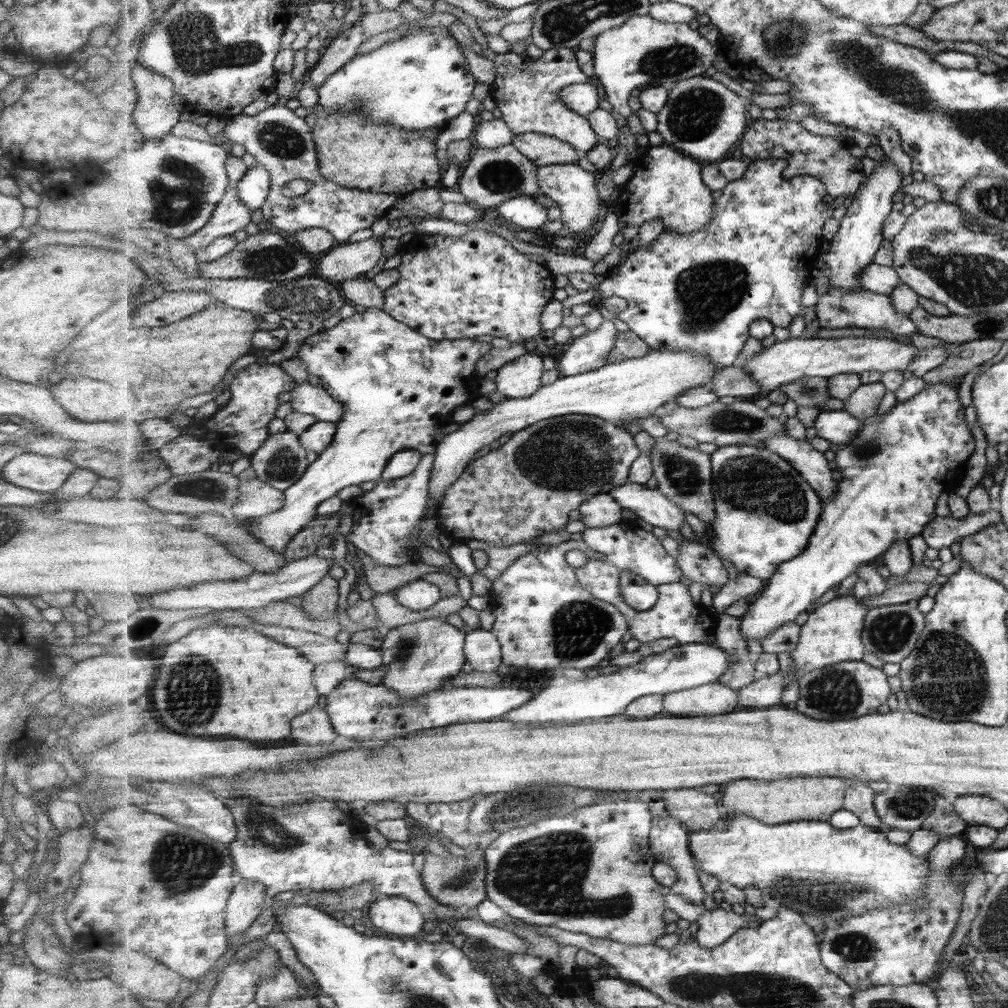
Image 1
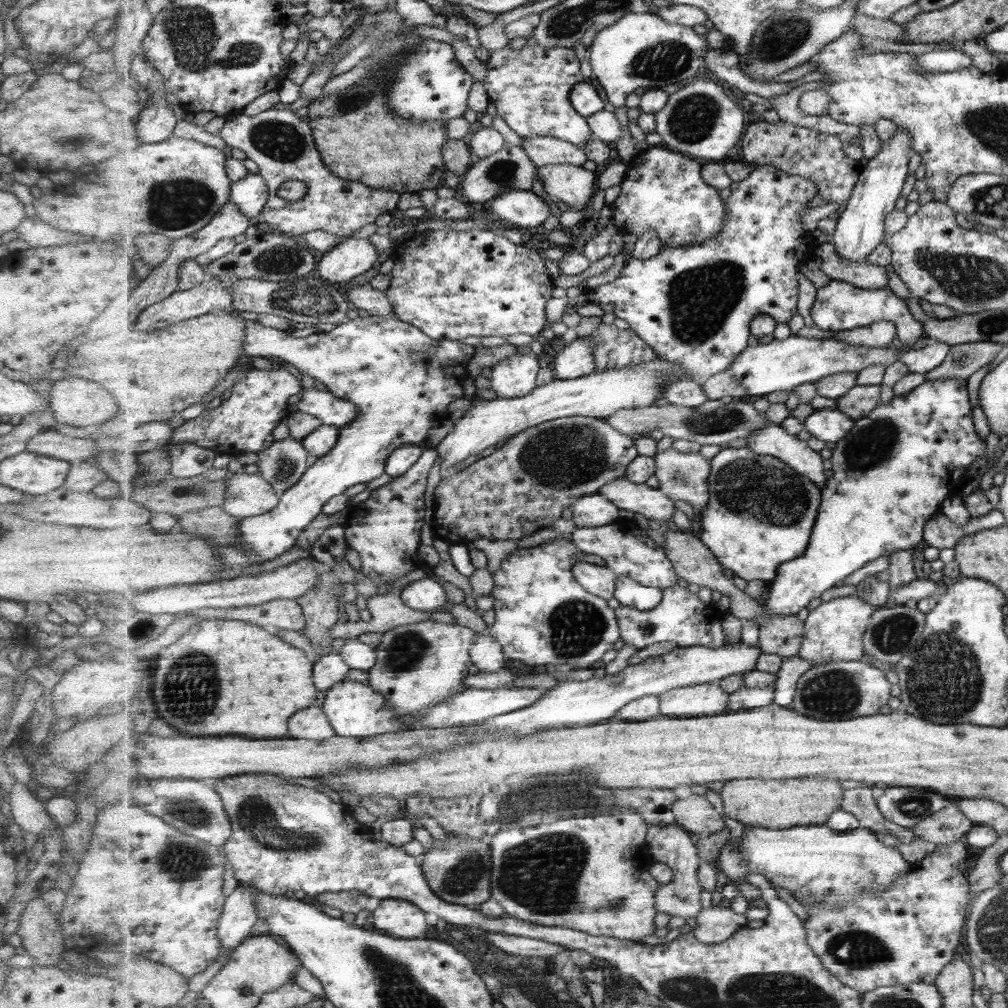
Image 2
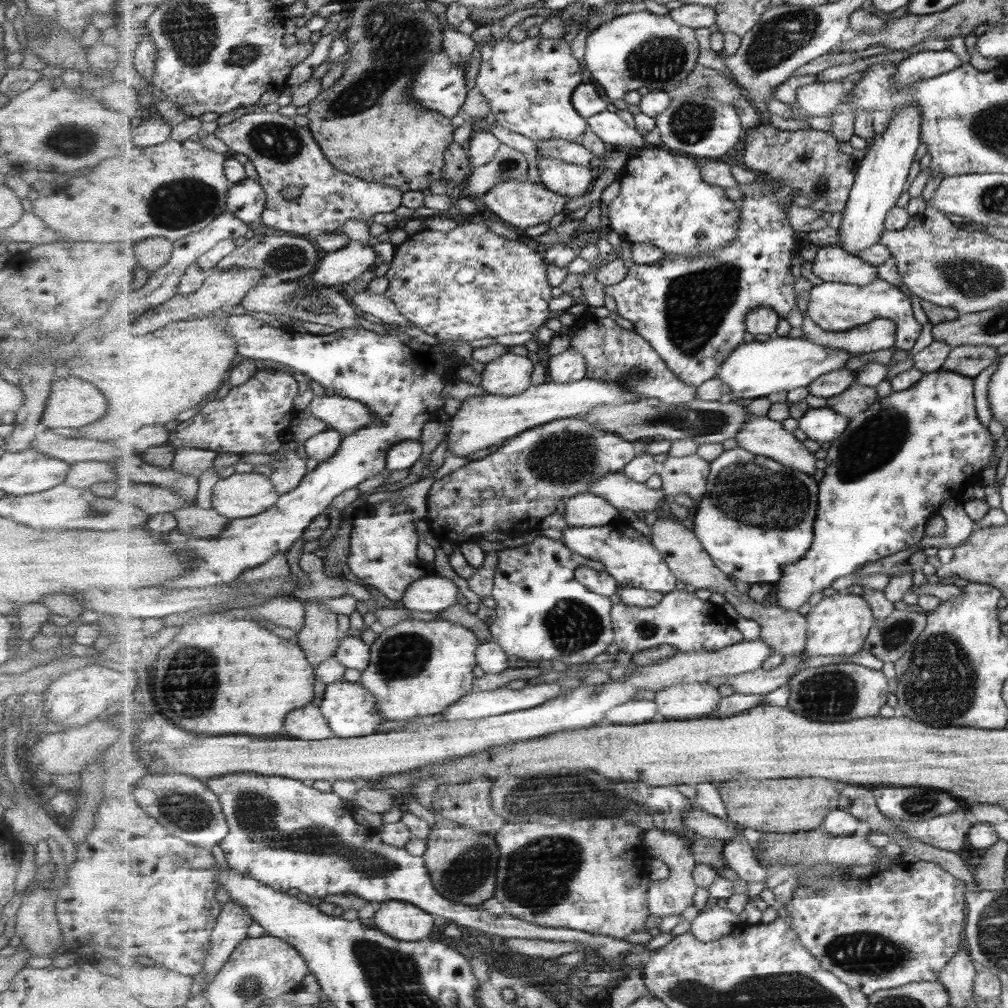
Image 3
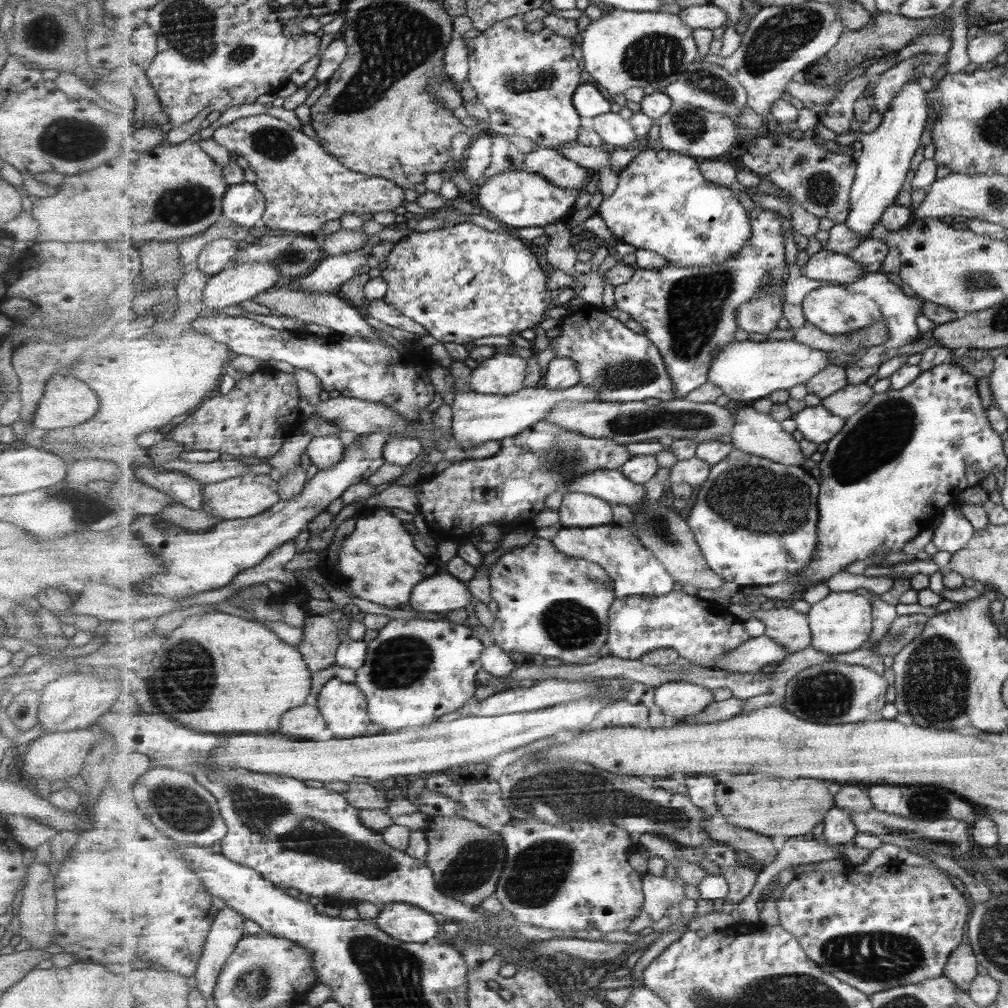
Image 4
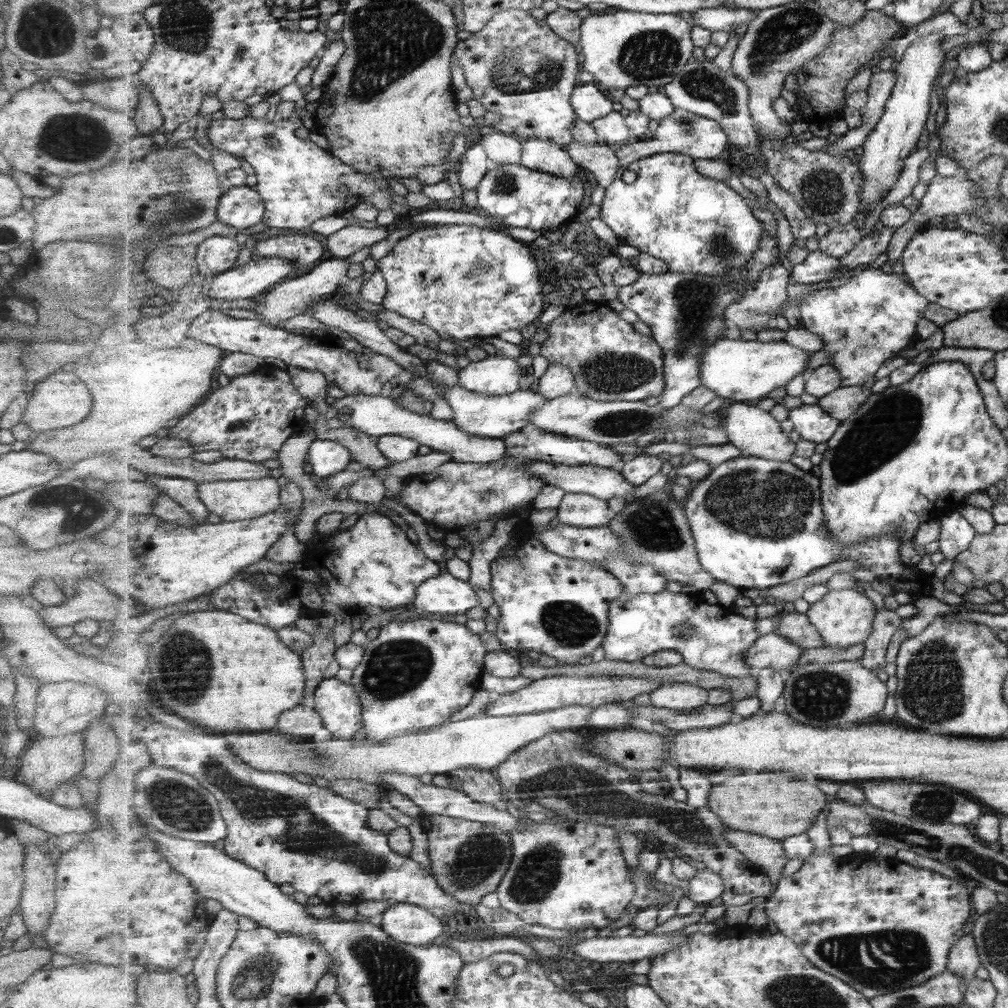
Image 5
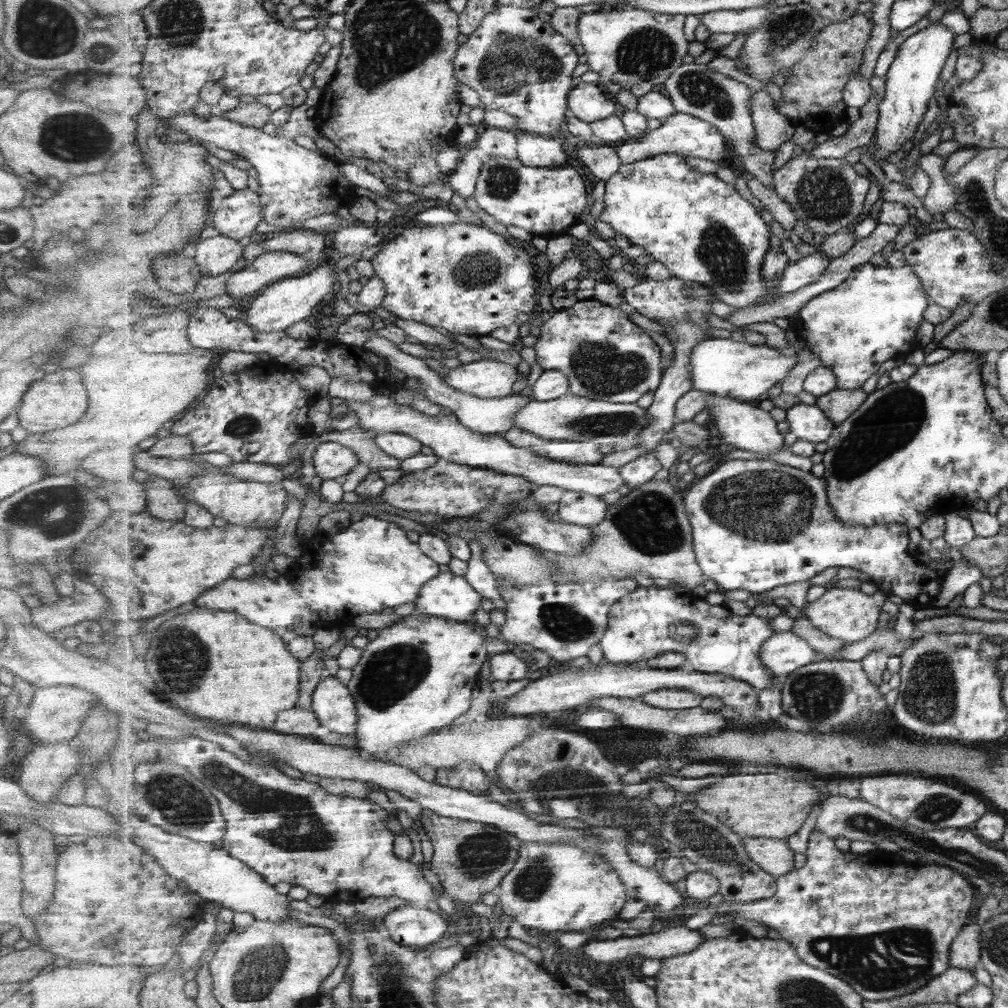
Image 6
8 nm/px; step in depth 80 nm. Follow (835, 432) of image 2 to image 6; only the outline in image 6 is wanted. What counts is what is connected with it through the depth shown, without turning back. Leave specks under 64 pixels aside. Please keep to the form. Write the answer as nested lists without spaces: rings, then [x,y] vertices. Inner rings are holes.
[[[799,404],[786,412],[786,420],[790,432],[798,440],[808,442],[825,442],[834,434],[837,424],[827,416],[821,407],[807,404]]]

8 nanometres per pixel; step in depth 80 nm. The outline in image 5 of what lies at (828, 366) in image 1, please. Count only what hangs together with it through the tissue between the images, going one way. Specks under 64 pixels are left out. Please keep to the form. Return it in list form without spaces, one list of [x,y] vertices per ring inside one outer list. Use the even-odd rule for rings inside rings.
[[[725,337],[708,346],[706,353],[702,356],[702,385],[711,388],[713,392],[717,392],[719,397],[733,402],[747,403],[751,400],[757,400],[757,398],[765,399],[765,396],[769,396],[769,392],[773,392],[781,386],[787,386],[797,376],[806,372],[811,364],[810,358],[813,355],[814,353],[811,351],[805,350],[803,347],[793,346],[785,340],[758,342],[755,339],[748,341]]]

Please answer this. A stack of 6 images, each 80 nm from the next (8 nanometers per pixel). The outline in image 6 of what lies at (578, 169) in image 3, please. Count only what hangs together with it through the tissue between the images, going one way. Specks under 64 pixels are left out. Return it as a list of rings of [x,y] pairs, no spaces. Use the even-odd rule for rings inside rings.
[[[518,132],[518,159],[527,166],[559,168],[569,166],[567,152],[558,138],[543,138],[531,132]]]

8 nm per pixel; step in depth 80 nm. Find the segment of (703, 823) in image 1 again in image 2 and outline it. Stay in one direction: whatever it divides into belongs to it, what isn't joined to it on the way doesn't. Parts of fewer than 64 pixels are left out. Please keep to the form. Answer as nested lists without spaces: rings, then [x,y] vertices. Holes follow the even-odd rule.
[[[690,794],[677,799],[672,806],[676,822],[695,836],[715,834],[725,828],[725,820],[709,799],[701,794]]]

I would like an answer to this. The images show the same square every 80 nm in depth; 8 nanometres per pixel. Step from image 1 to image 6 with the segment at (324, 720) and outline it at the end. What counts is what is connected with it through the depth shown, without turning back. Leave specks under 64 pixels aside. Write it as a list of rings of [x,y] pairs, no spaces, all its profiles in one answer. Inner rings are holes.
[[[295,707],[293,710],[283,710],[279,714],[274,730],[281,734],[305,736],[319,742],[331,742],[331,730],[323,726],[311,708]]]

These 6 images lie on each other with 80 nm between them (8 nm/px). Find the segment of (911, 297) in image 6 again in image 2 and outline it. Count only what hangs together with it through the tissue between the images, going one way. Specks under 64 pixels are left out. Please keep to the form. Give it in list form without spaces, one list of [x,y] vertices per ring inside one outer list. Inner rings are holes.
[[[833,279],[824,287],[818,288],[817,296],[817,300],[810,309],[814,323],[822,330],[837,332],[853,330],[861,326],[869,326],[874,322],[888,320],[896,326],[898,345],[907,350],[915,346],[925,332],[923,323],[914,317],[907,306],[907,301],[899,298],[889,285],[877,290],[865,290],[851,283]]]

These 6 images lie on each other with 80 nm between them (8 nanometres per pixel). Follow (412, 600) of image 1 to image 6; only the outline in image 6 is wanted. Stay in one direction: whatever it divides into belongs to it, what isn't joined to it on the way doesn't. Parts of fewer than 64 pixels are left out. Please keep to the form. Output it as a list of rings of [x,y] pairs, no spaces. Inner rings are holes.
[[[450,570],[440,572],[437,578],[423,585],[415,602],[415,611],[418,614],[471,623],[474,622],[473,614],[481,608],[483,598],[464,576],[457,576]]]

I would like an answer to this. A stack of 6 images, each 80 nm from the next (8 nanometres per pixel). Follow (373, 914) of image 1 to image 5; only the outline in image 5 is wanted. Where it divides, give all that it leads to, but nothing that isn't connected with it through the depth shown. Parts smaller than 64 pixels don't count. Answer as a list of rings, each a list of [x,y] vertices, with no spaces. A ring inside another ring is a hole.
[[[396,903],[379,919],[379,925],[391,938],[415,946],[434,945],[445,932],[445,919],[413,904]]]

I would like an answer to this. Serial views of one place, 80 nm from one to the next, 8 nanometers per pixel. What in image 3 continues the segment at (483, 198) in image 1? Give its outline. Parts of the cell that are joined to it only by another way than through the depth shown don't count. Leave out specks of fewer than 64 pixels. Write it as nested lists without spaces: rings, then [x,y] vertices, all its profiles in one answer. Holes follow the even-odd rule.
[[[502,144],[489,164],[473,169],[466,182],[467,197],[483,197],[494,186],[510,178],[529,180],[529,162],[523,152],[515,150],[511,145]]]

